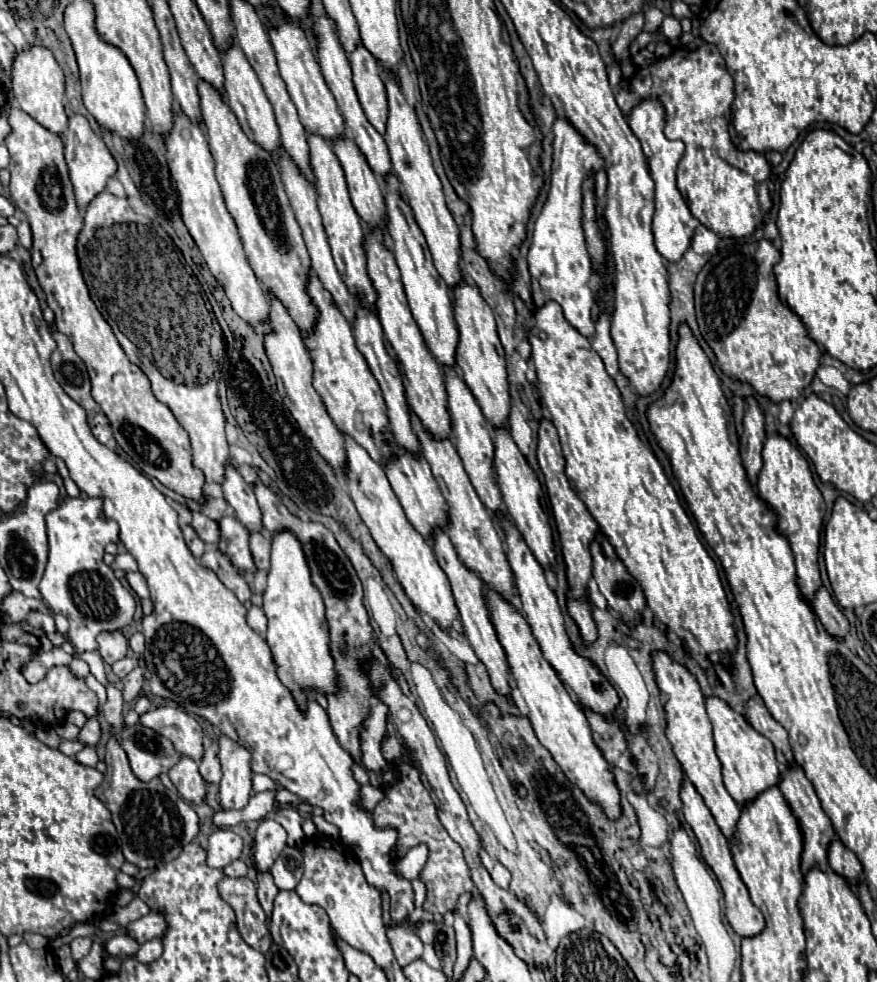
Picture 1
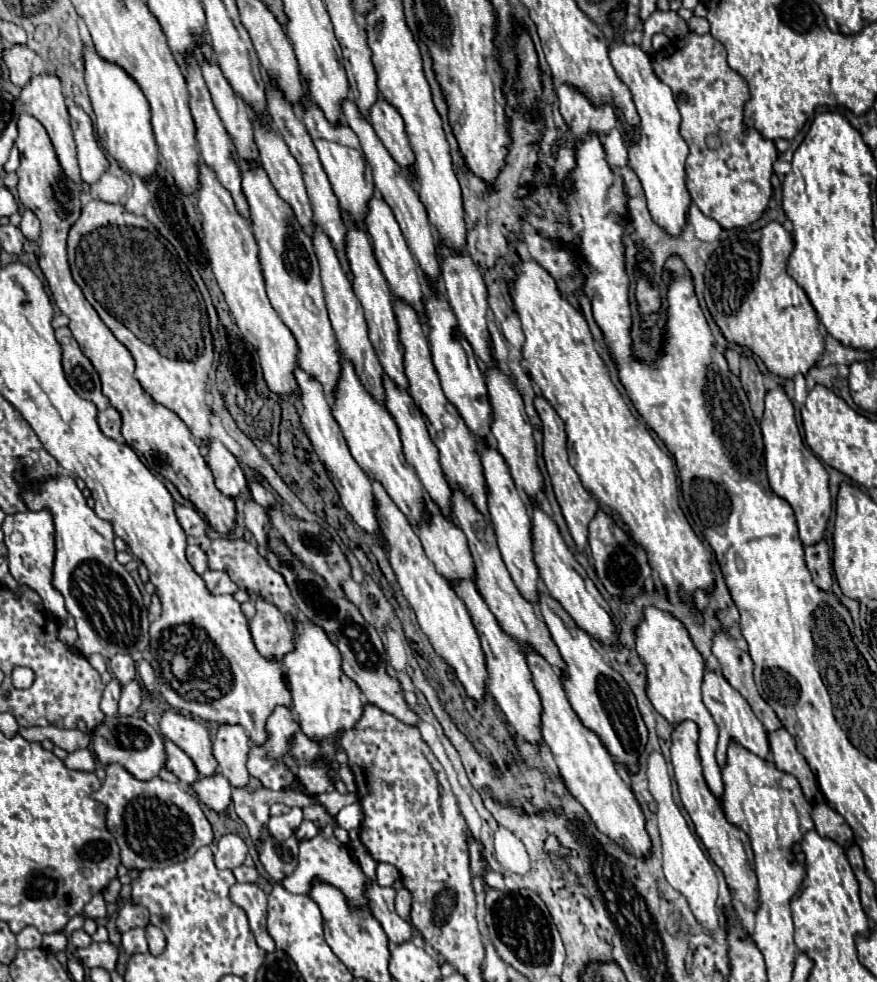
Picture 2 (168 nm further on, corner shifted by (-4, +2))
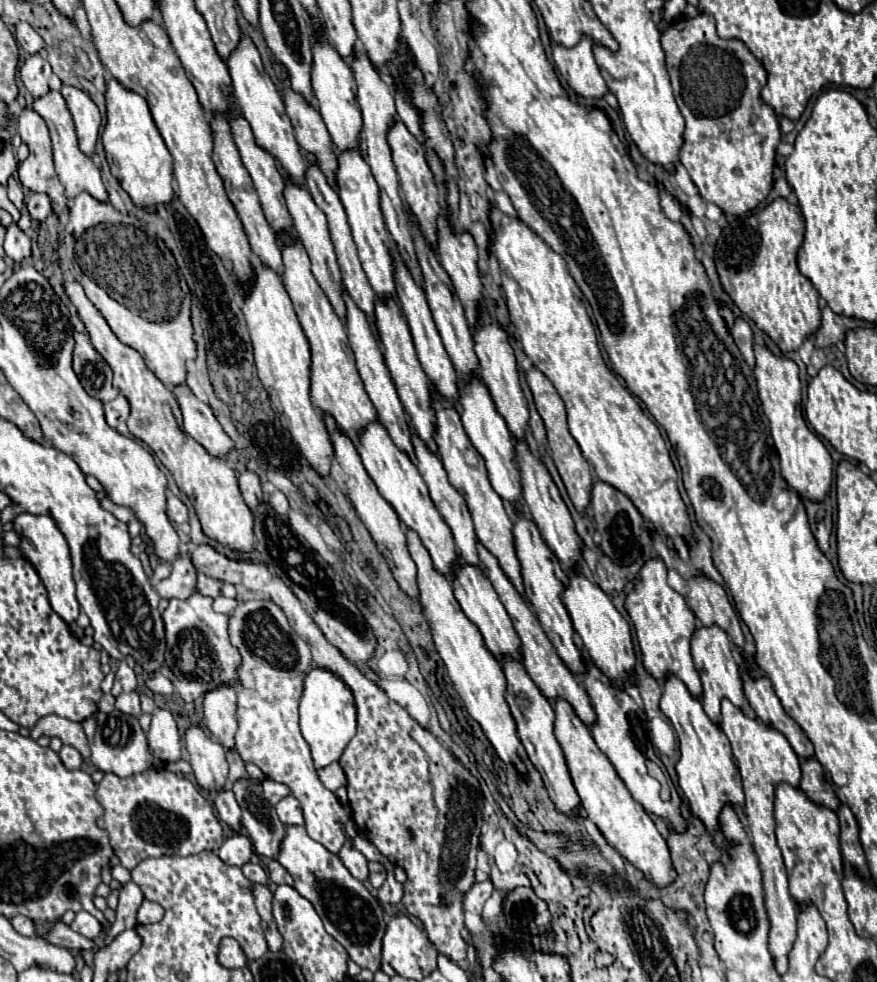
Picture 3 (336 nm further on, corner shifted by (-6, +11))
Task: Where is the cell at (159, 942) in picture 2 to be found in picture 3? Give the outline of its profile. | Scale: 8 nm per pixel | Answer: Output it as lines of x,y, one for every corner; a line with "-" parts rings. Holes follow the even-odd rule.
148,899
142,901
142,905
138,909
138,923
142,923
142,925
158,923
162,917
164,917
164,909
158,903
148,901

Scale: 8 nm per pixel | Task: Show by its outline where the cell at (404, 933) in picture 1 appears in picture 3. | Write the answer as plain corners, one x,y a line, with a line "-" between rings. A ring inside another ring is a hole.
346,841
346,843
342,845
342,851
338,853
338,857
342,859
342,863
346,865
346,869
348,869
358,881
368,881
368,861
366,861
366,857
364,857
360,851
356,851
356,849
352,847
350,841

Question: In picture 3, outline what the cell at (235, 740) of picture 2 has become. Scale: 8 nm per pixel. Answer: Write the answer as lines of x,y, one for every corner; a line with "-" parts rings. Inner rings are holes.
222,685
204,695
204,719
216,741
224,747
234,747
234,733
238,727
236,721
236,687

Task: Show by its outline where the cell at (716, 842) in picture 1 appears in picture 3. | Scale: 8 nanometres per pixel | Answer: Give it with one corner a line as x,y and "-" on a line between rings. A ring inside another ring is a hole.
668,675
662,685
660,709
672,721
678,735
680,761
676,765
676,771
680,777
680,787
690,801
690,809
708,827
708,831
720,835
718,815
724,803
732,801
736,809
742,809
744,805
744,791
730,741
726,739
724,731
702,711
702,703
674,675

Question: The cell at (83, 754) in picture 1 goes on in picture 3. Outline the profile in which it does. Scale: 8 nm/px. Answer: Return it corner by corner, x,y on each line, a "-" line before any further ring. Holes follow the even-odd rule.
64,745
64,747
60,749
58,757
62,759
64,767
70,769
70,771
72,771
72,769
80,769
80,765
82,765
82,757
80,757
80,753
78,753
74,747
70,747
70,745

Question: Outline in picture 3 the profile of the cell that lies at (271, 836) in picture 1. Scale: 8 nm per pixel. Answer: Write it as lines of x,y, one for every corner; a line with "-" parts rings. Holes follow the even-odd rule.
288,795
286,799
282,799
274,809
276,809
276,813
278,813
278,817
280,817
282,823
286,823
286,825
304,825
300,803
292,795

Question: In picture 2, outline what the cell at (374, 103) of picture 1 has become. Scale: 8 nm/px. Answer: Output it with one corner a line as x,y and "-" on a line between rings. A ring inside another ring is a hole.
378,94
376,104
372,104
370,122
372,122
378,138
382,140
382,144
388,148
392,158
402,168
408,164
414,164
414,154
410,150
408,136
404,132
404,120
402,120
400,112
396,112
396,108
392,108
392,104
388,104
384,100
384,96
380,96
380,94

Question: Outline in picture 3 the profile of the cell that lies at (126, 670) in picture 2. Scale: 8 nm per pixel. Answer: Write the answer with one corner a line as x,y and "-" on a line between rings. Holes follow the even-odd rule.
122,661
118,671
116,671
116,679
114,679
114,687
112,687
112,695
118,697
120,693
130,693
136,689
136,675
134,671

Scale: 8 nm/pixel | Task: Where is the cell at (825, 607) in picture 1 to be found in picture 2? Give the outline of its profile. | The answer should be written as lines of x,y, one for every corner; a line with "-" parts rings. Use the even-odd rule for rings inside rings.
824,540
816,546
806,546
806,564
814,578
814,584
820,590
830,592
832,590
832,566
830,566
830,556
828,556
828,546

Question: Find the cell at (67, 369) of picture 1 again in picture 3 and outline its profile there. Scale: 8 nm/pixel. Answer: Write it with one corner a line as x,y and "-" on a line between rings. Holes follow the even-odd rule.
74,333
74,371
86,393
102,403
114,399
120,391
112,385
112,369
104,357
92,347
88,335

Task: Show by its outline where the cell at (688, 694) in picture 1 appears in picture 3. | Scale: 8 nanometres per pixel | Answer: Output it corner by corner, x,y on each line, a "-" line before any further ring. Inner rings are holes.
648,559
638,577
634,579
634,591
626,597
626,611
634,623
638,643
644,657
644,667
656,677
666,679
668,675
676,675
694,697
700,697
702,683
698,679
698,671
694,669
694,661
690,655
690,635
696,627
696,617
686,605
684,597
674,591
666,581
668,567
662,559

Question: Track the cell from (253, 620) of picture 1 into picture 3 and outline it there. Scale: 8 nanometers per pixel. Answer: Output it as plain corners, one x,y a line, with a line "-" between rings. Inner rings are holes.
216,597
214,603
212,603
212,609
218,611
218,613
224,613
224,615
230,615
234,611
234,607
238,605
236,599
226,599
226,597

